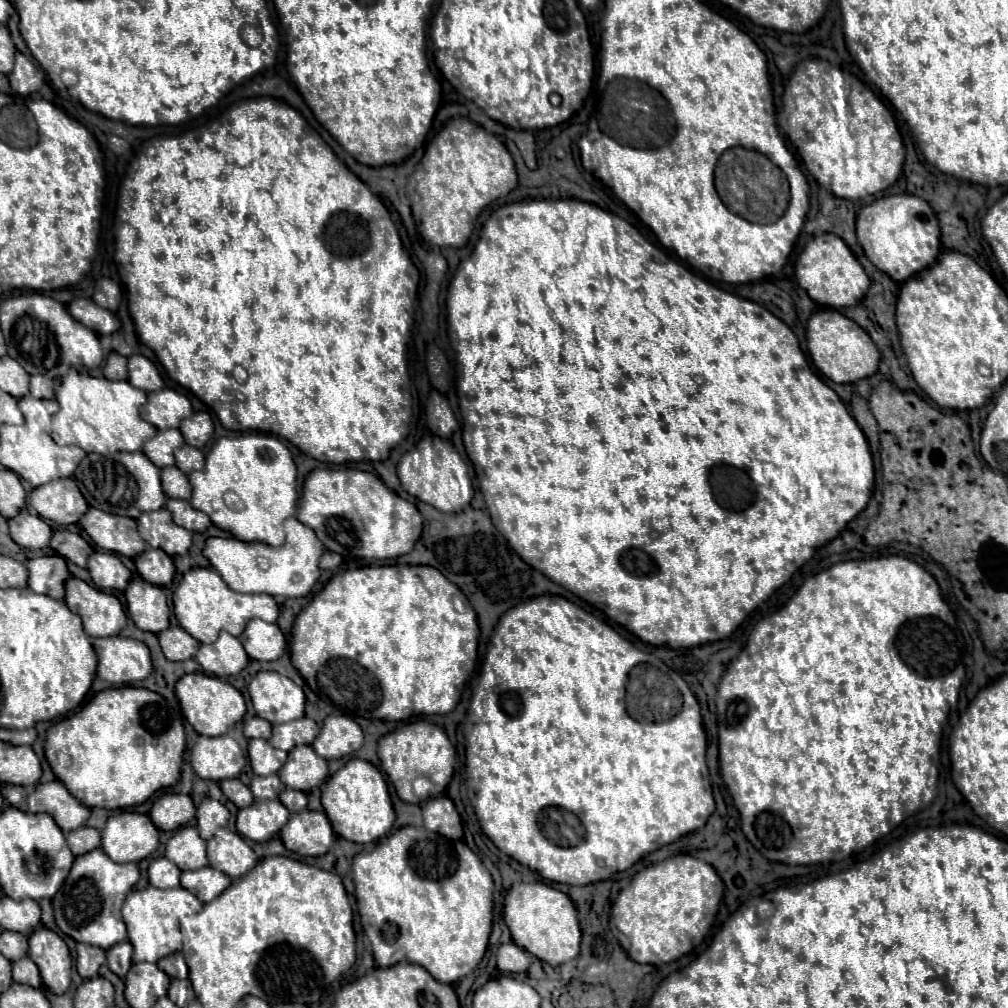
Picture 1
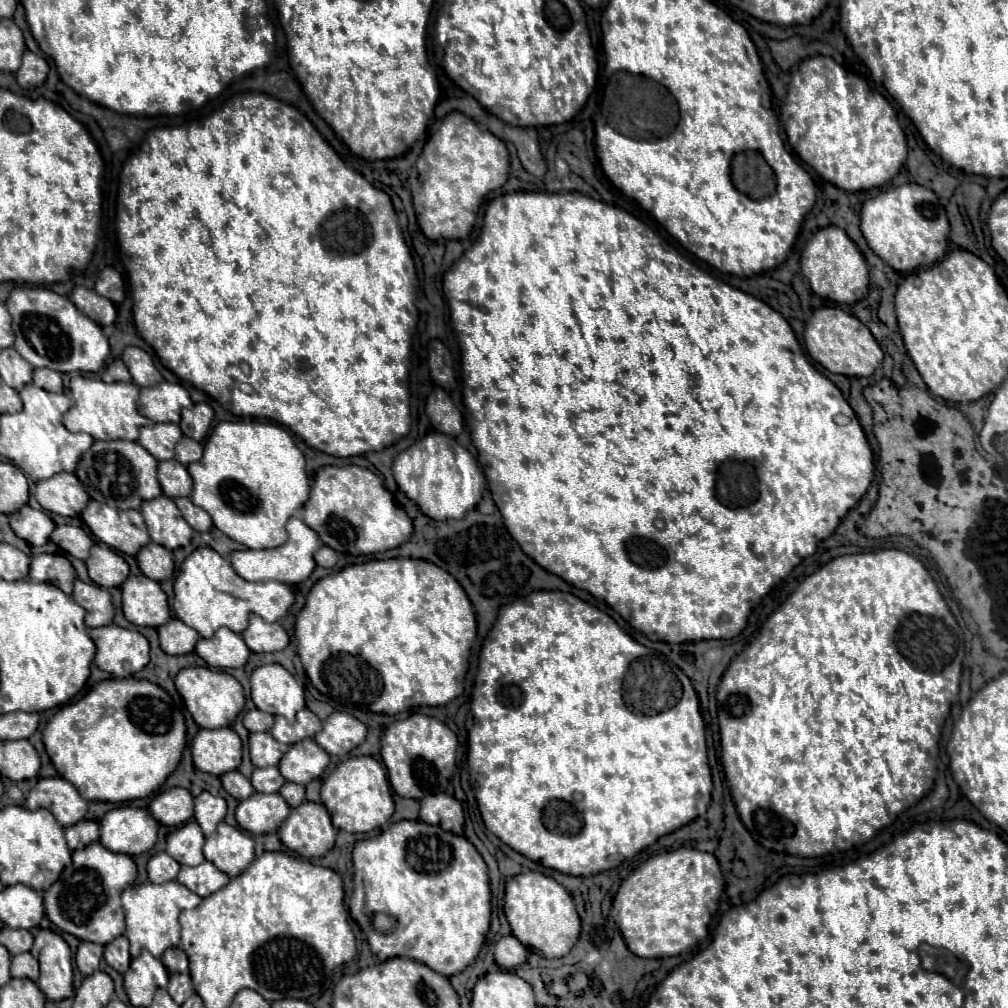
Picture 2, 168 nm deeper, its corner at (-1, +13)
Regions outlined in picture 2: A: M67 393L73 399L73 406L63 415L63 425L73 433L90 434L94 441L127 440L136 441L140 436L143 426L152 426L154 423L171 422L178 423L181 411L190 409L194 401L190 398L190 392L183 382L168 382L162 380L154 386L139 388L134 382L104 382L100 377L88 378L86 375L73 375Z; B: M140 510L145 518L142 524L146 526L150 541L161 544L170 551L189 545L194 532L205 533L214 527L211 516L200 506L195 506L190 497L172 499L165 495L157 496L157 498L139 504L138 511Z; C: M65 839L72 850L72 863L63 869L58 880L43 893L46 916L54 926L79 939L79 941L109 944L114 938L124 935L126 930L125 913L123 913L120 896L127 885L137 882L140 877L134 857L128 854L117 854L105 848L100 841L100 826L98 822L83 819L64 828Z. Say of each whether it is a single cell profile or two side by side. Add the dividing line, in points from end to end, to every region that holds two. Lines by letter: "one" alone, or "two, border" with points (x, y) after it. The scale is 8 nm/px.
A: two, border (140, 388), (137, 406), (153, 423)
B: two, border (174, 499), (174, 504), (180, 512), (180, 516), (194, 531)
C: two, border (99, 841), (92, 841), (72, 851)

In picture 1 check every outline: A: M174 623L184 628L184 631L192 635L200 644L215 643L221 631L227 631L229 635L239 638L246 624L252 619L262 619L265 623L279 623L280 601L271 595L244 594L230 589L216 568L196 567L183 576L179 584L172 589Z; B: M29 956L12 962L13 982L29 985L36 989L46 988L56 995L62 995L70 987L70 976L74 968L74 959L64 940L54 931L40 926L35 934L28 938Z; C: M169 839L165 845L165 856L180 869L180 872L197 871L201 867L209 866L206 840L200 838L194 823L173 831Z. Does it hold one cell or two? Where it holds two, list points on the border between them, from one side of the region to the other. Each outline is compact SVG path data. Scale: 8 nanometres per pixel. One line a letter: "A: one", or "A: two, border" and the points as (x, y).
A: one
B: two, border (29, 956), (37, 966), (43, 987)
C: one

